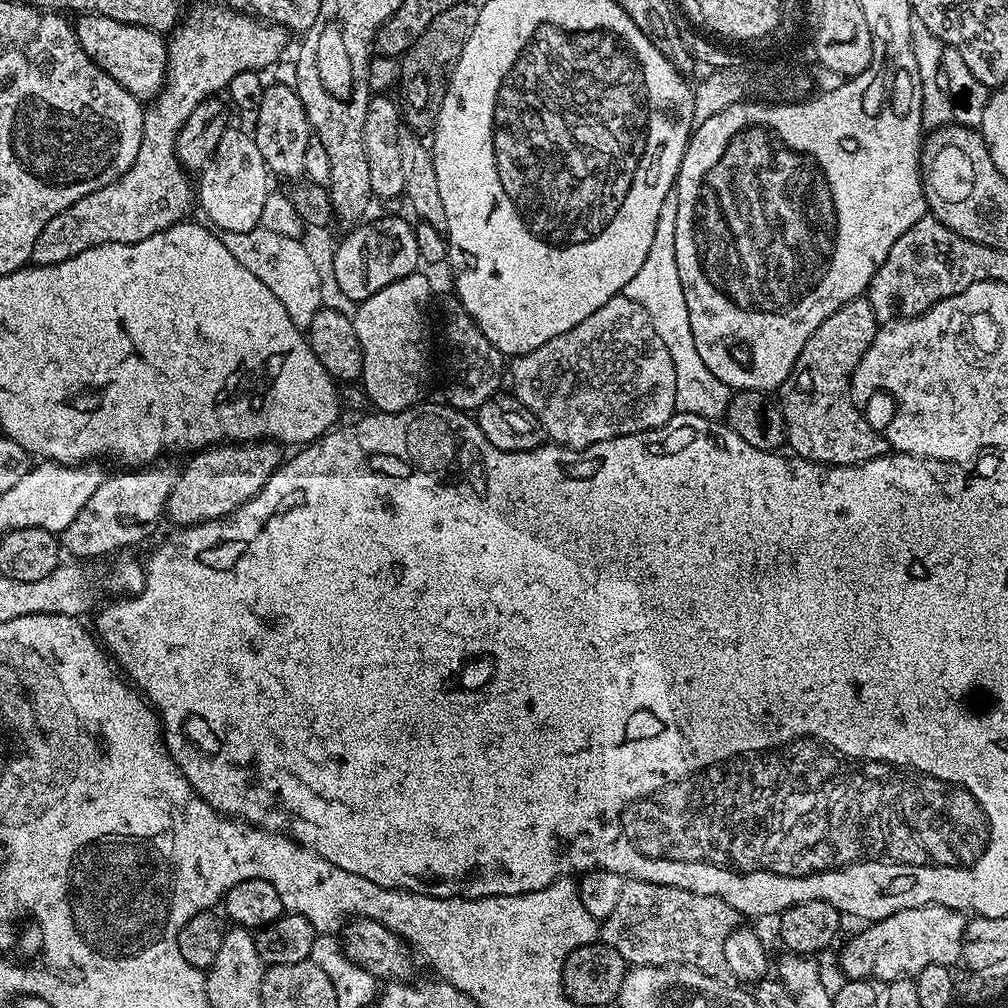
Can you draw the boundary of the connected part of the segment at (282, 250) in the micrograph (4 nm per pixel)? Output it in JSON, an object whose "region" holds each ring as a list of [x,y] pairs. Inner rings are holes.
{"region":[[[262,227],[248,231],[225,232],[221,235],[221,240],[226,250],[282,302],[282,306],[290,314],[291,321],[306,330],[313,321],[314,314],[323,307],[324,301],[320,272],[302,244],[304,242]]]}

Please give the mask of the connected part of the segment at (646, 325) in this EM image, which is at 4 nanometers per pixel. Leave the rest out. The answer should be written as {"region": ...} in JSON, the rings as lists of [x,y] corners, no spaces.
{"region":[[[622,294],[610,298],[610,302],[606,302],[606,306],[598,306],[598,310],[594,310],[594,314],[590,314],[590,318],[578,322],[578,326],[574,326],[574,330],[566,330],[566,334],[558,334],[558,338],[550,338],[550,342],[538,346],[538,350],[530,350],[530,354],[515,357],[510,364],[510,376],[511,372],[511,391],[538,418],[538,422],[544,428],[545,437],[551,443],[561,444],[564,448],[581,449],[594,442],[602,442],[635,432],[649,432],[652,428],[660,428],[676,412],[676,403],[674,402],[676,375],[674,374],[674,362],[670,362],[670,350],[666,350],[662,338],[658,338],[658,334],[650,322],[650,314],[646,314],[646,310],[638,301],[626,298]]]}

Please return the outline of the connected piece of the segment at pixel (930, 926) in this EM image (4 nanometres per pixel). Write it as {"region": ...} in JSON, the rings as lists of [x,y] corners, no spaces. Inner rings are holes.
{"region":[[[927,904],[917,908],[898,910],[881,920],[871,921],[867,926],[861,927],[857,936],[852,936],[844,944],[840,952],[840,968],[849,980],[903,980],[915,977],[916,973],[926,970],[931,964],[955,965],[955,960],[961,959],[964,951],[964,932],[968,928],[965,913],[947,908],[941,904]]]}

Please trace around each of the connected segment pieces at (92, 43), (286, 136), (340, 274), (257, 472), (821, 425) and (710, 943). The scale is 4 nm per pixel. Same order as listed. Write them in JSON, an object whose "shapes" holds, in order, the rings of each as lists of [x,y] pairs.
{"shapes":[[[[81,15],[75,21],[76,37],[86,50],[86,54],[118,86],[122,86],[135,100],[141,102],[155,101],[164,88],[164,79],[168,69],[168,45],[165,37],[154,30],[142,26],[126,26],[126,22],[114,22],[114,18]]],[[[269,83],[262,94],[262,106],[254,113],[256,128],[254,135],[258,142],[258,150],[262,153],[262,158],[266,158],[266,166],[273,177],[281,176],[287,182],[296,182],[304,176],[304,163],[306,162],[306,142],[314,135],[312,127],[308,124],[306,110],[298,98],[295,87],[284,84]]],[[[384,214],[381,220],[361,223],[353,227],[349,231],[353,232],[337,246],[332,256],[332,276],[346,299],[353,302],[365,300],[370,294],[378,294],[382,286],[390,286],[390,282],[417,271],[416,230],[400,216]]],[[[265,438],[251,442],[225,442],[195,453],[189,459],[192,461],[189,462],[188,469],[181,471],[176,477],[174,490],[170,492],[168,499],[167,519],[172,519],[176,526],[191,526],[229,516],[235,508],[241,508],[246,501],[254,498],[254,494],[258,494],[262,486],[266,486],[268,479],[276,473],[282,463],[280,448],[281,445],[277,441]]],[[[866,298],[846,302],[802,346],[798,362],[778,389],[778,407],[784,419],[786,444],[802,460],[815,460],[817,464],[843,466],[864,464],[885,455],[890,445],[883,435],[872,429],[852,398],[850,381],[860,356],[876,337],[878,321]]],[[[625,879],[622,894],[615,904],[614,910],[604,919],[600,926],[599,939],[609,944],[622,958],[632,966],[666,966],[681,964],[687,968],[698,970],[710,978],[723,984],[735,985],[734,974],[730,974],[730,966],[726,962],[726,938],[741,927],[742,917],[730,902],[717,896],[694,894],[690,890],[682,890],[678,886],[655,884],[645,880]]]]}

